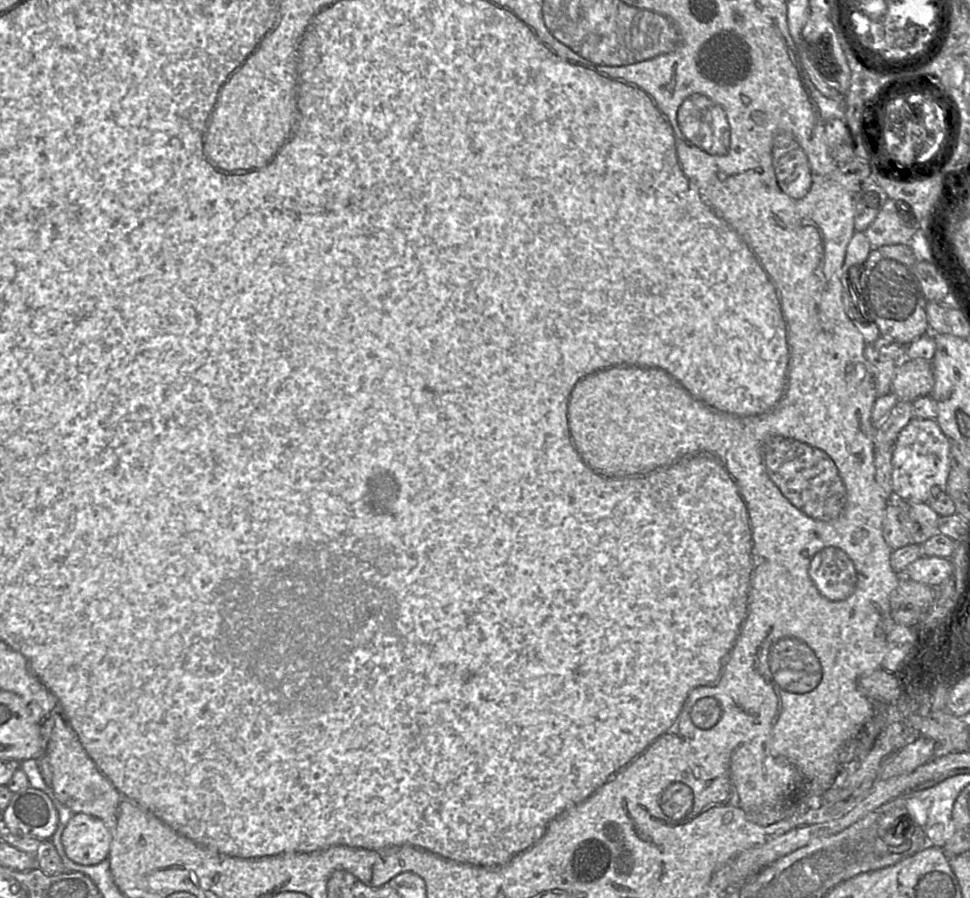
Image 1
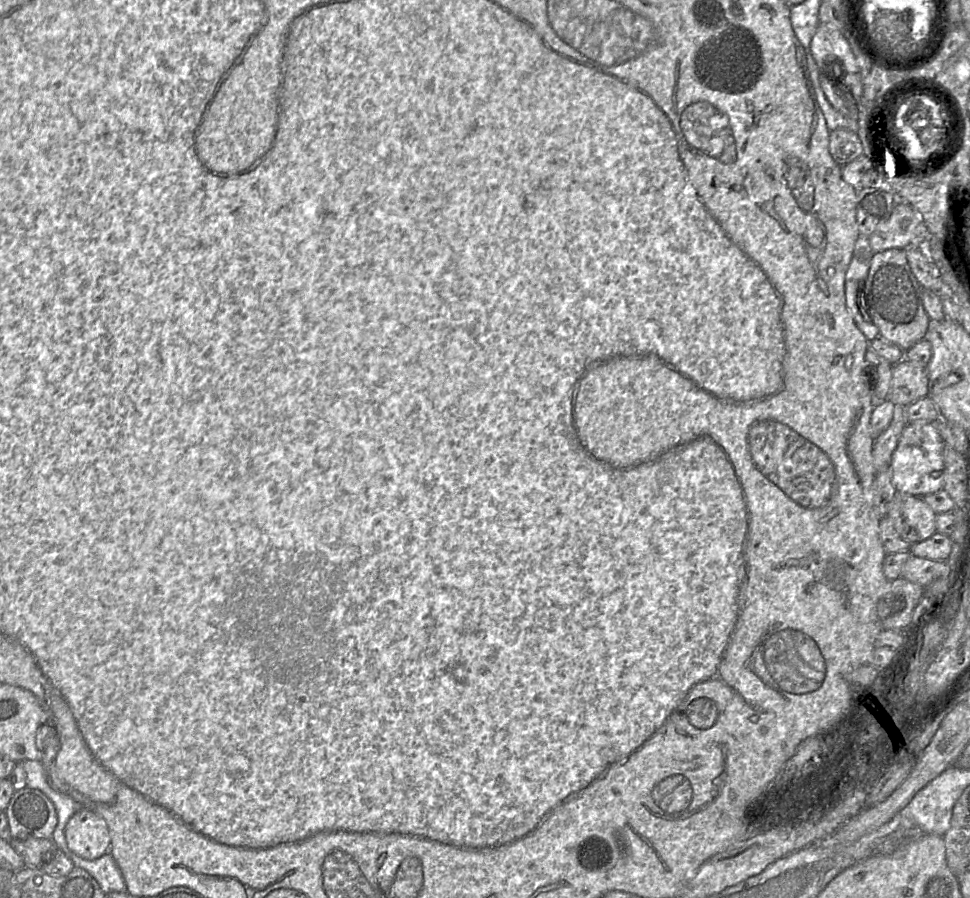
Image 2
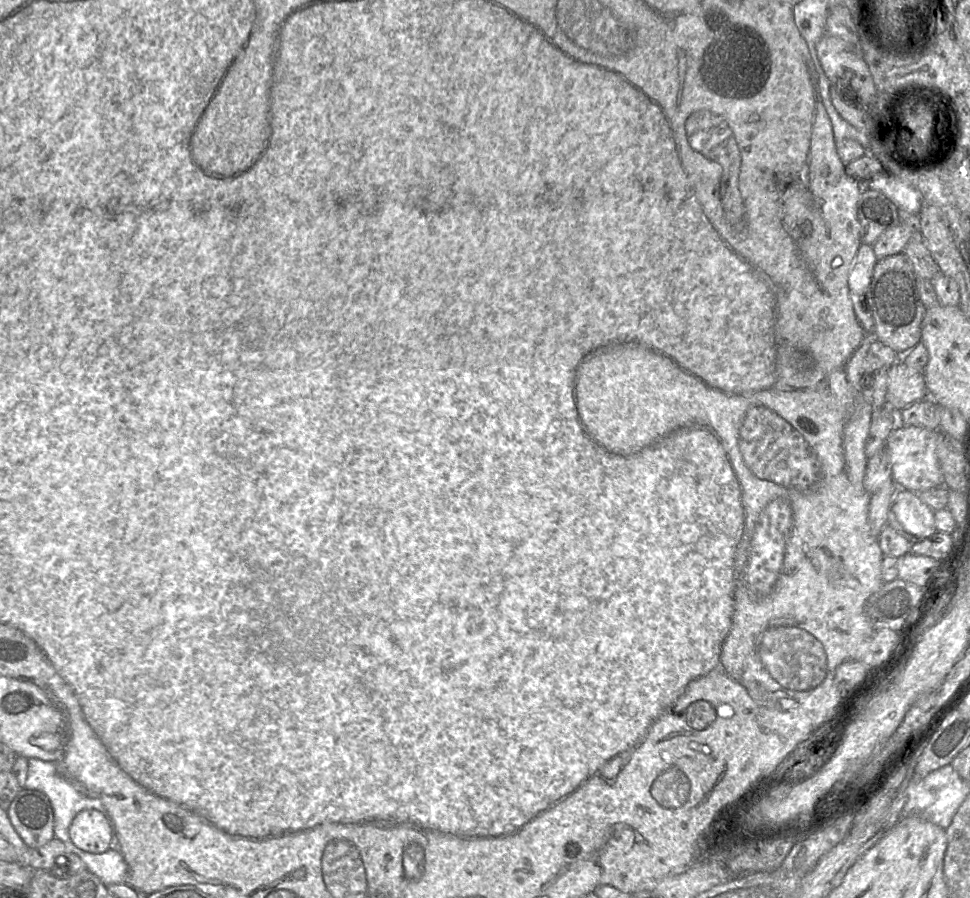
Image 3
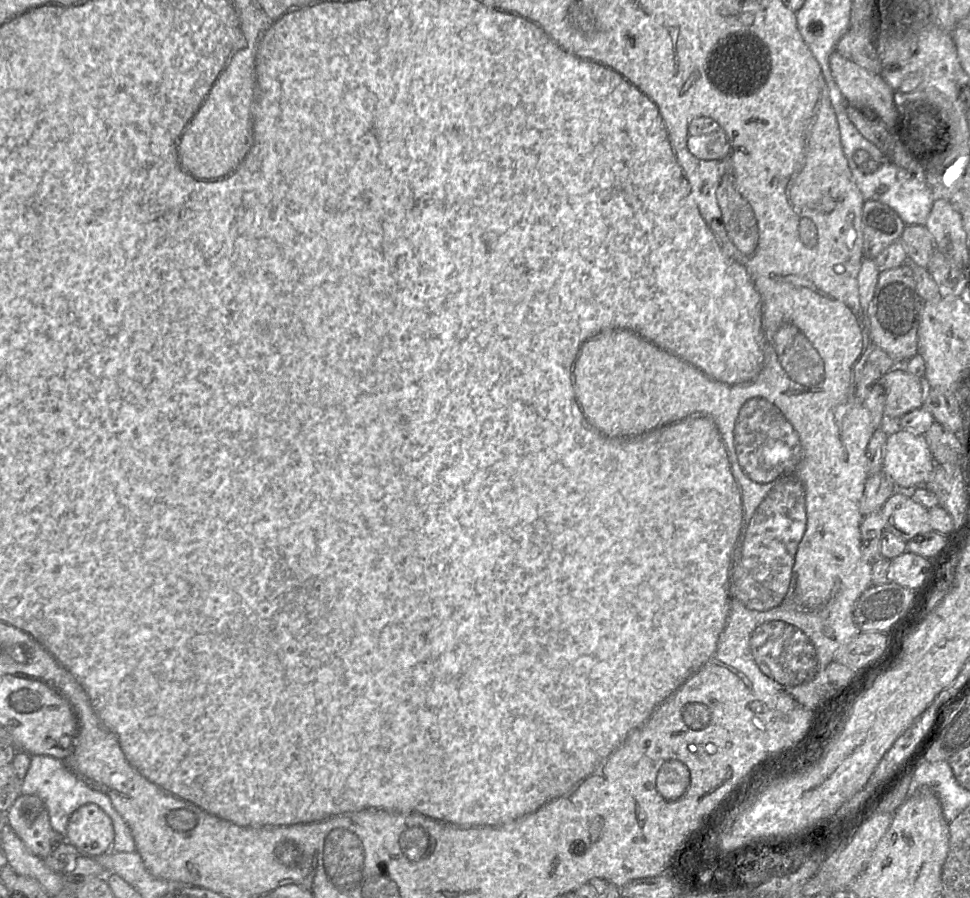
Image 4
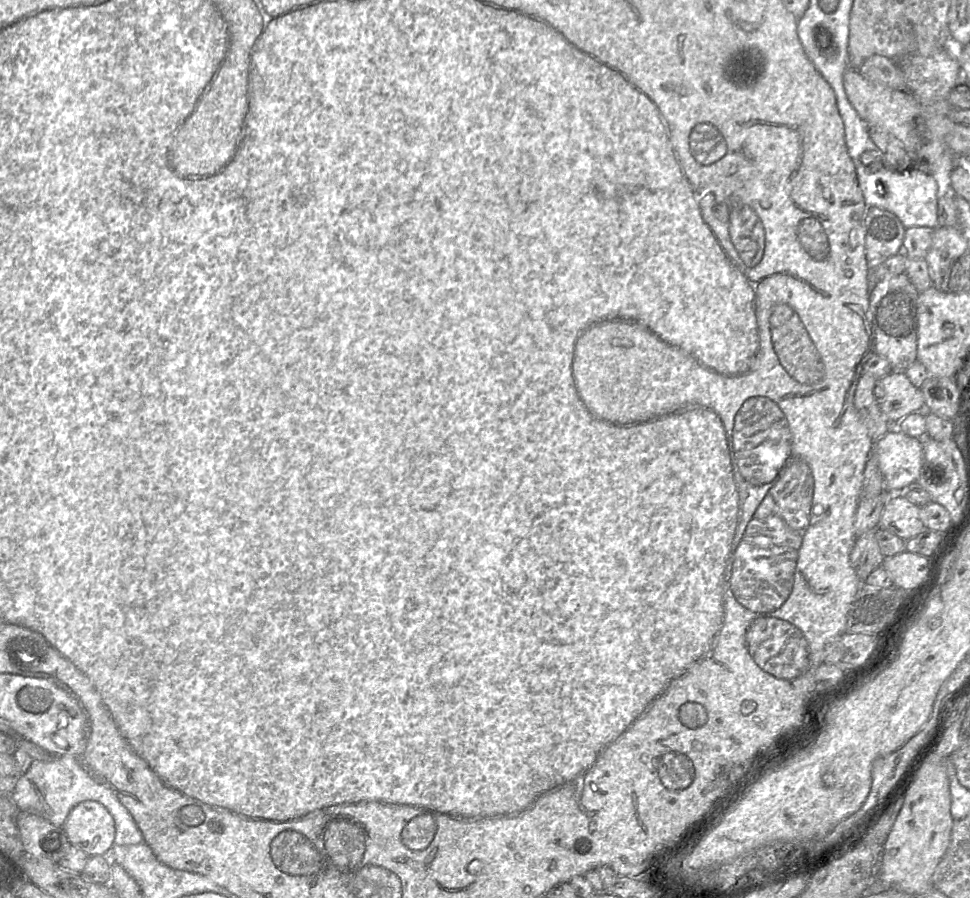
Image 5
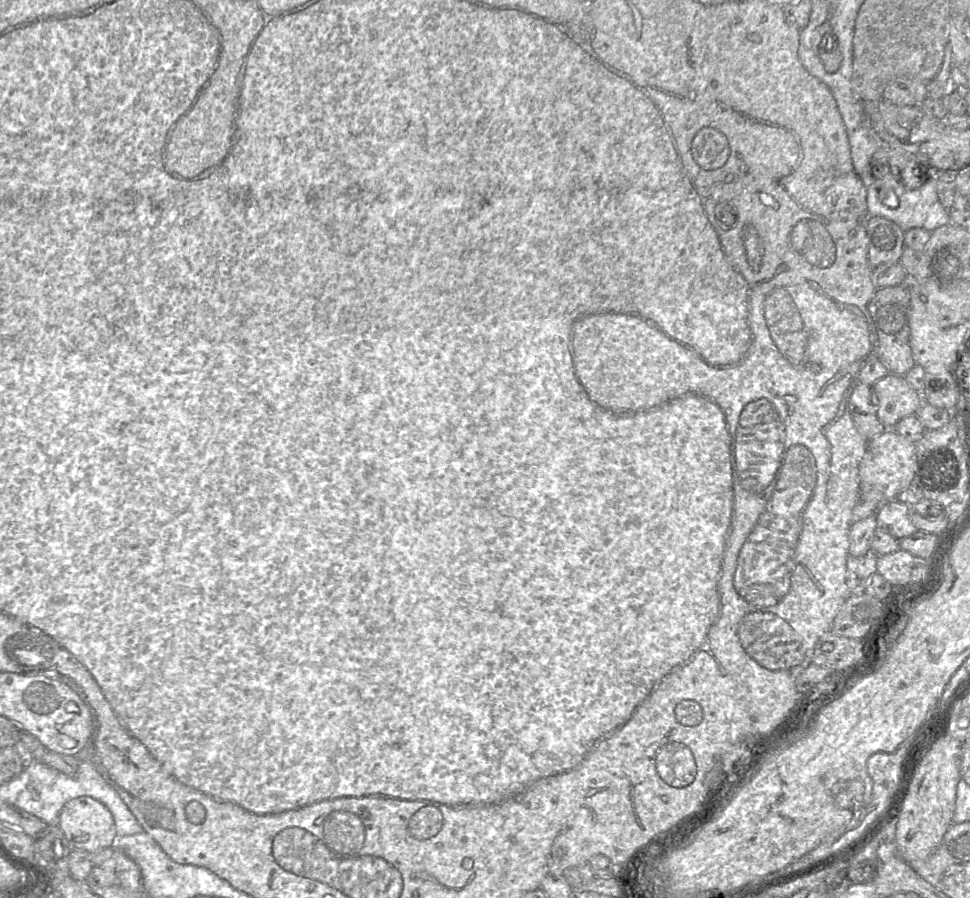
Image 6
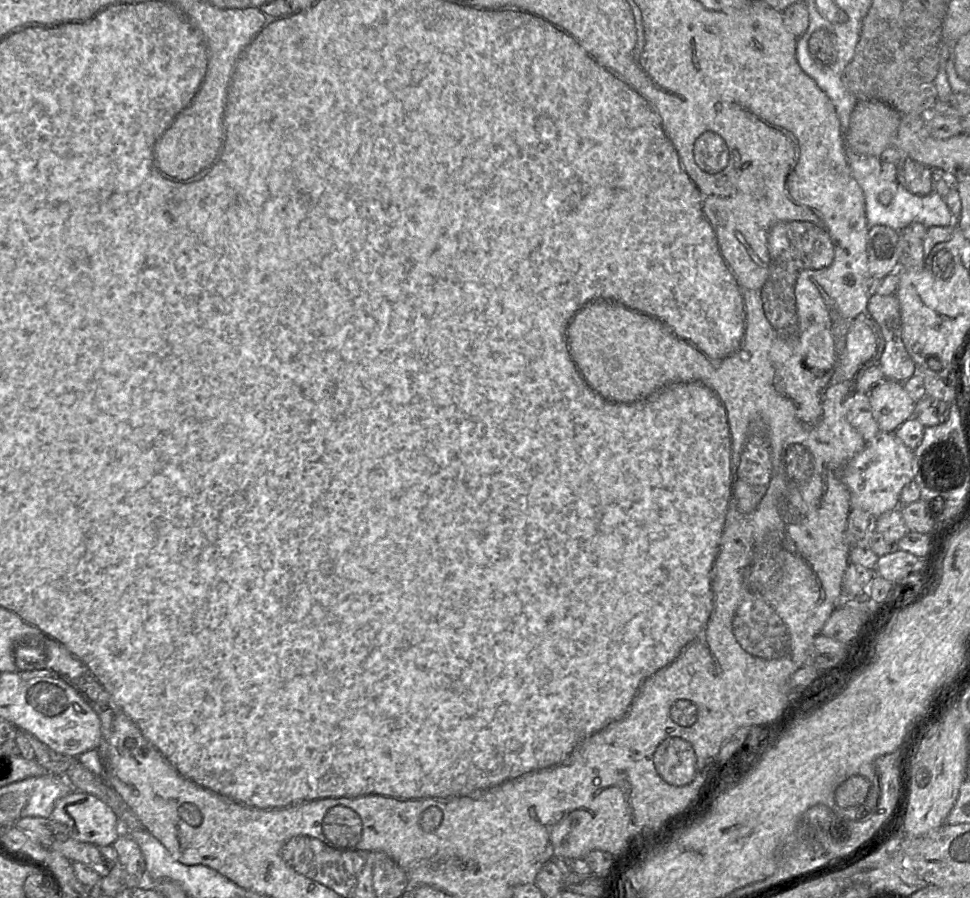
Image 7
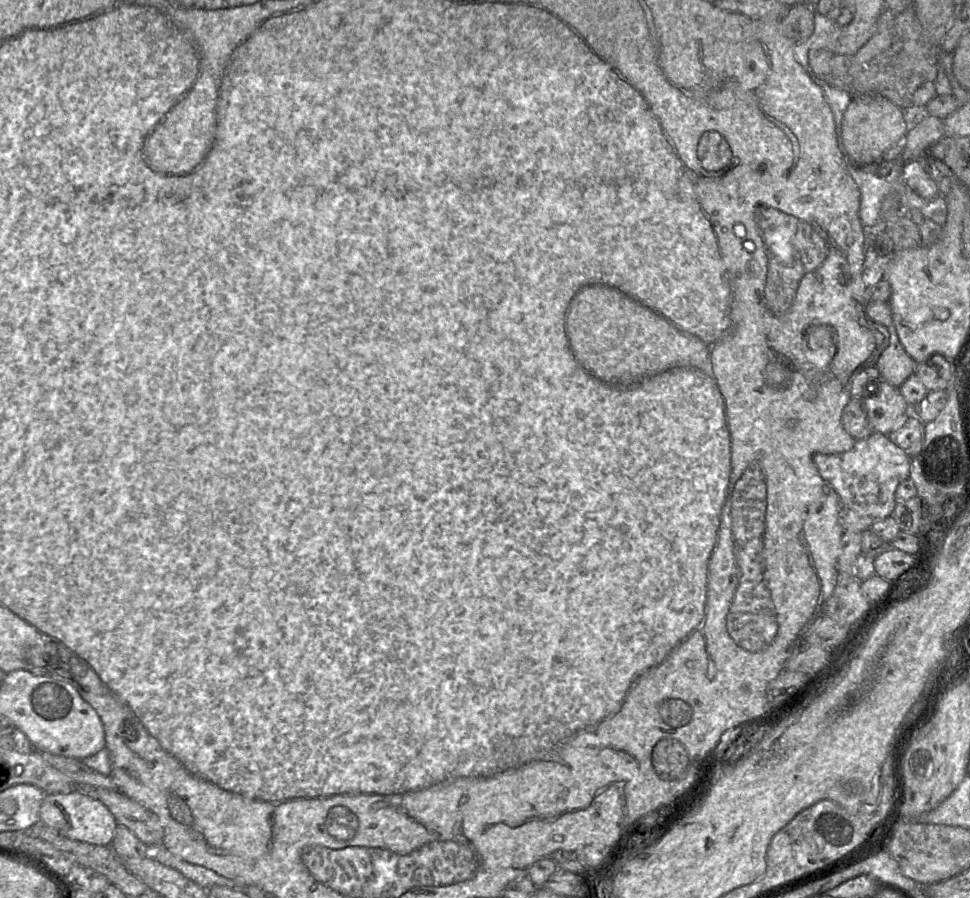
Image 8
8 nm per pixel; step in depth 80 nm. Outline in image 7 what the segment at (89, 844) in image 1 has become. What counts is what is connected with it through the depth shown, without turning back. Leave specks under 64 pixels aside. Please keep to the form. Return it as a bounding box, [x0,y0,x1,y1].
[50,791,121,846]

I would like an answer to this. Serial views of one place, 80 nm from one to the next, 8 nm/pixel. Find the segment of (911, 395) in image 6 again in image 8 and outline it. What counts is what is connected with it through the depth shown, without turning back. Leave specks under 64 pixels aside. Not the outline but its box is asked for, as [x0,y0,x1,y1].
[862,379,911,435]

